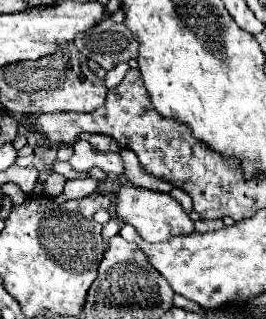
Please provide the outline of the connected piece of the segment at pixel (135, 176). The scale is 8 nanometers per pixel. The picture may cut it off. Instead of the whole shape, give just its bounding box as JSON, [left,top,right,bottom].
[120,149,174,193]

